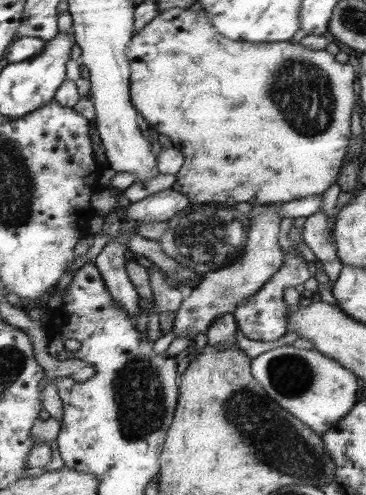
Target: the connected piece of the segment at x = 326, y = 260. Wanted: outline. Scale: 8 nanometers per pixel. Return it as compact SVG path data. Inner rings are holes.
M315 213L310 215L303 225L305 243L311 247L317 257L317 262L321 262L322 271L329 277L331 287L339 277L343 263L339 260L336 245L332 241L332 235L328 232L330 221L325 213Z

